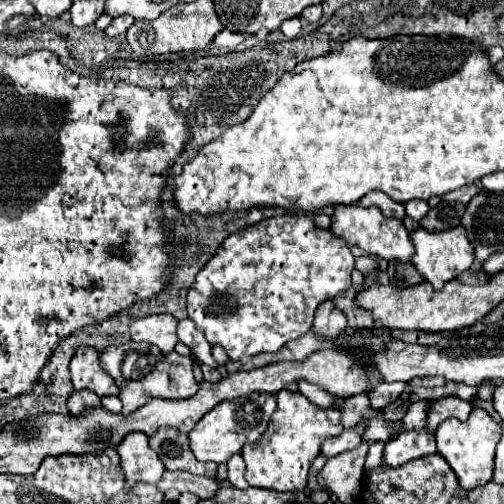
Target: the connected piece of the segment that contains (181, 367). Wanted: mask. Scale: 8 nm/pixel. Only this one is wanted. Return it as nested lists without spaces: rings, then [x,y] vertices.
[[[116,345],[106,347],[100,353],[102,367],[114,377],[116,385],[120,387],[120,399],[122,399],[122,413],[130,415],[144,403],[148,403],[154,397],[160,399],[188,399],[198,391],[198,383],[192,375],[192,359],[178,355],[176,351],[170,351],[162,355],[154,345],[142,345],[140,351],[122,351]]]

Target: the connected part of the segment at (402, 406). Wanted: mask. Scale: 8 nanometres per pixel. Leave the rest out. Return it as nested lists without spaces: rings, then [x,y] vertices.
[[[396,399],[394,403],[390,403],[386,409],[384,409],[384,417],[388,421],[396,421],[396,419],[402,419],[404,413],[408,409],[408,401],[402,401],[402,399]]]

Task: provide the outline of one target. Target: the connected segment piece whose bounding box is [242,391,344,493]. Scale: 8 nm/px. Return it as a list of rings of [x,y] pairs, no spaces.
[[[280,391],[276,395],[278,407],[268,423],[268,431],[256,441],[246,443],[242,457],[246,461],[246,481],[252,487],[274,489],[274,491],[304,491],[308,469],[312,461],[320,453],[320,445],[324,439],[340,435],[344,427],[340,425],[340,411],[322,409],[314,405],[300,393]]]

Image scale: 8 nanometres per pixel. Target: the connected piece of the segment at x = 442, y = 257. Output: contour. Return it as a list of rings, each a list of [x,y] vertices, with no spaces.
[[[458,225],[458,227],[452,227],[448,231],[424,231],[424,227],[416,229],[412,235],[412,243],[416,247],[414,255],[412,255],[412,263],[414,267],[420,271],[420,275],[432,283],[432,287],[440,289],[444,287],[444,283],[450,283],[452,279],[456,279],[460,273],[464,273],[466,269],[472,267],[472,261],[474,261],[474,251],[466,239],[466,233],[464,233],[464,227]]]

